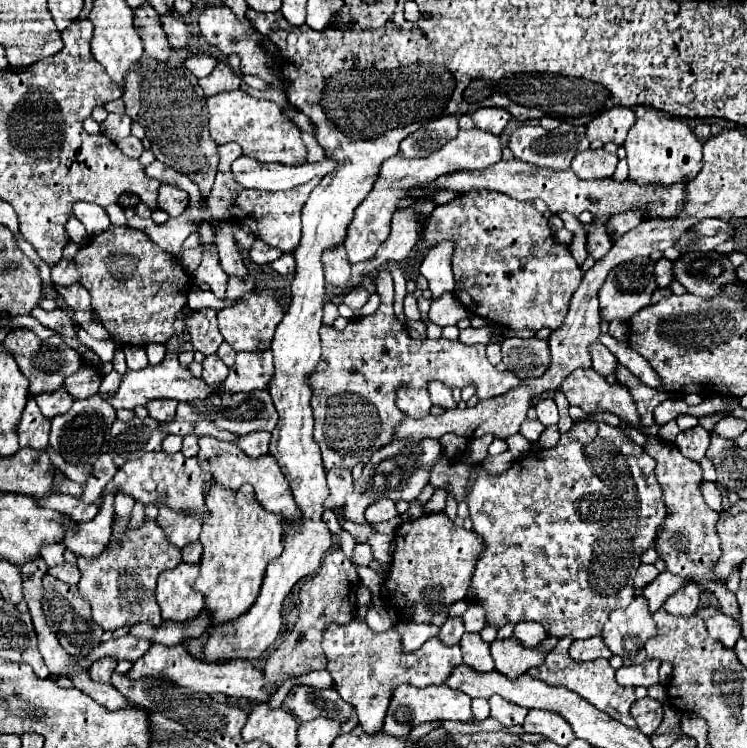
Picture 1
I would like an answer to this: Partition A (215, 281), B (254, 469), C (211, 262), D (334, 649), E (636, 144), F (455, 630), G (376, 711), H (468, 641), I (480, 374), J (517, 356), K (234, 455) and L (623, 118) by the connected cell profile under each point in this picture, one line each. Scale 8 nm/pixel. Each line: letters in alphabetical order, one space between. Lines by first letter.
A C
B K
D G
E
F
H
I
J
L

